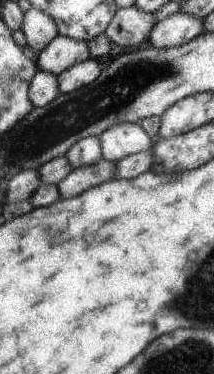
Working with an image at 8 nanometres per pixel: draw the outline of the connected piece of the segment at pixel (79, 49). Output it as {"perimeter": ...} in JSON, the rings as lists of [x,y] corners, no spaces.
{"perimeter":[[[57,35],[42,52],[38,53],[35,62],[39,70],[52,72],[59,76],[66,68],[70,68],[78,62],[84,62],[89,57],[88,42]]]}

